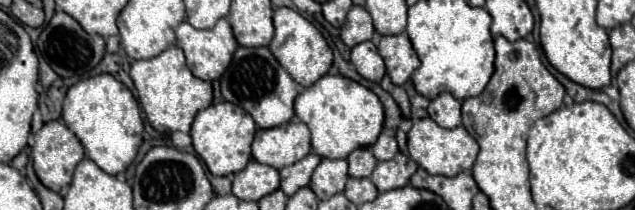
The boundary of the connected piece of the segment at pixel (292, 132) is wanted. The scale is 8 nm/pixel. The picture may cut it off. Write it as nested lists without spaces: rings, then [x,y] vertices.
[[[290,121],[272,129],[258,129],[252,143],[252,157],[258,163],[282,169],[310,153],[310,129],[302,121]]]

